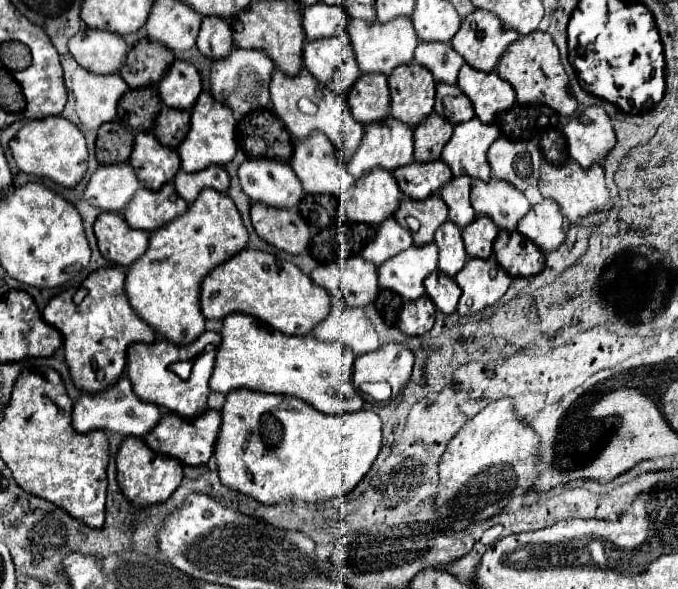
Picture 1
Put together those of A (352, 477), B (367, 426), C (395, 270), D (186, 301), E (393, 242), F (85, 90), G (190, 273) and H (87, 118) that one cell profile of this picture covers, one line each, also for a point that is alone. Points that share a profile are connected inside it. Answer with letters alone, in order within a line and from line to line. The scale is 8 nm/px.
A B
C
D G
E
F H

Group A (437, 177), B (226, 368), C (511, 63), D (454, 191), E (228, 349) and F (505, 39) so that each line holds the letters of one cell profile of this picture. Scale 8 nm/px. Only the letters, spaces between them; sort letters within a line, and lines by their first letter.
A
B E
C
D
F

